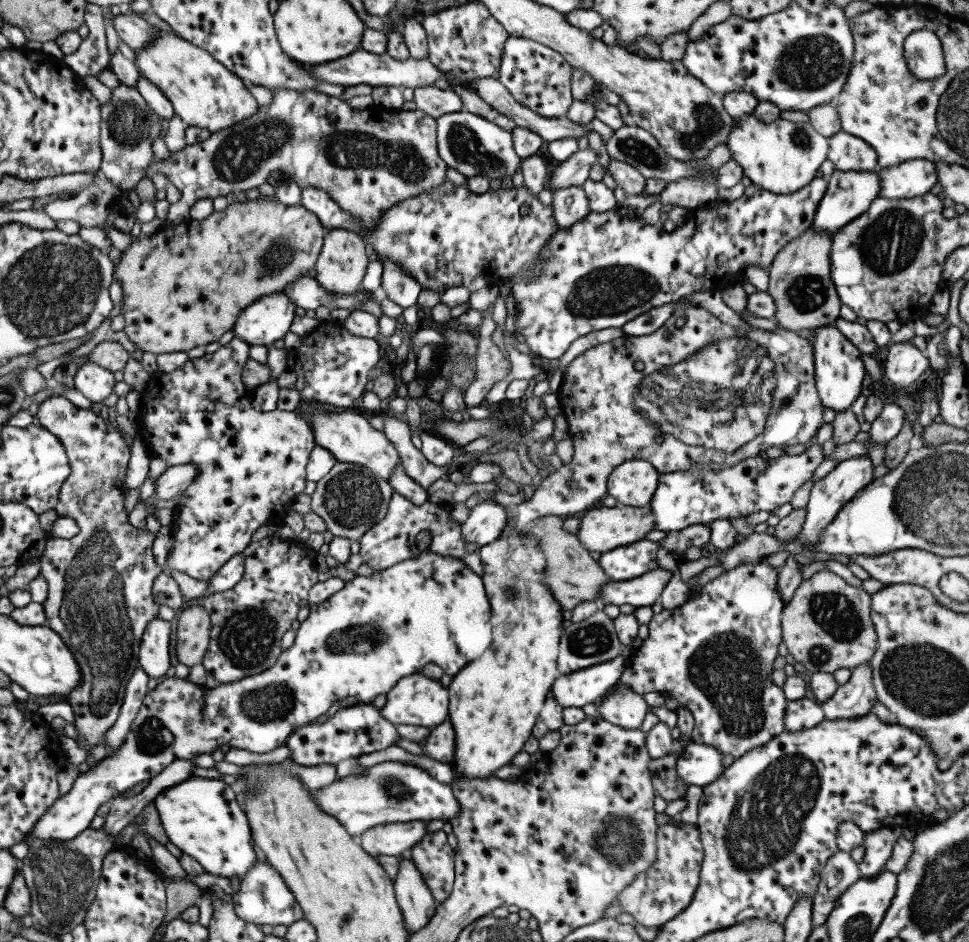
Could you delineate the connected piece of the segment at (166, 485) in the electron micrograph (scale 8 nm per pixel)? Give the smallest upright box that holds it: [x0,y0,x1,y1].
[155,464,199,502]

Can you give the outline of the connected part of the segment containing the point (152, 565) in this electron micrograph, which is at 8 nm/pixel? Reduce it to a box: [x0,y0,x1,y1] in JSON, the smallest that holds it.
[37,395,163,749]

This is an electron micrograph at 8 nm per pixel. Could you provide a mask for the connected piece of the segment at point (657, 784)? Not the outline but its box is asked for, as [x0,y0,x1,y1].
[648,734,693,801]

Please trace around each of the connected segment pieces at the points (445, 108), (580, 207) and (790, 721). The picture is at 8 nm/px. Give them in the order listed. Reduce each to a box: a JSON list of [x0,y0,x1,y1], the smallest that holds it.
[[413,86,462,119],[552,186,591,228],[784,698,824,731]]

